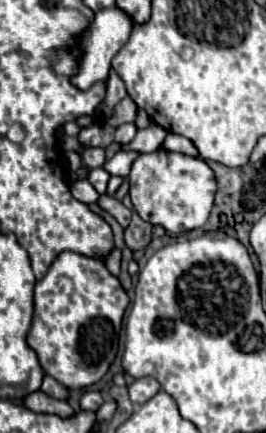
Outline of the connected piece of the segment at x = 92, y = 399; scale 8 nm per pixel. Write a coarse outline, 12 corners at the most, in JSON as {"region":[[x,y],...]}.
{"region":[[86,392],[80,400],[82,410],[96,412],[104,400],[100,392]]}

